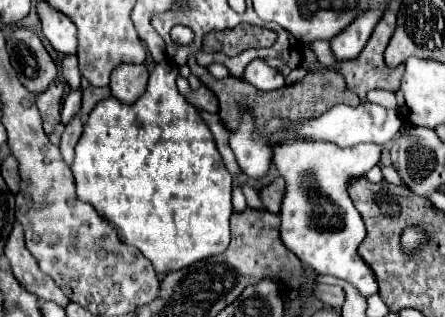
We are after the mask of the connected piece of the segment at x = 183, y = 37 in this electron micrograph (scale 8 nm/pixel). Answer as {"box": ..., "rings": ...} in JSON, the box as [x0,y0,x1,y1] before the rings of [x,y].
{"box":[173,24,193,44],"rings":[[[183,24],[175,26],[175,28],[173,28],[173,40],[179,42],[179,44],[189,44],[189,42],[193,40],[191,28],[189,28],[189,26],[183,26]]]}

